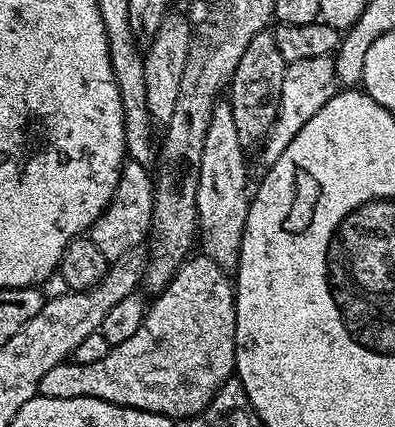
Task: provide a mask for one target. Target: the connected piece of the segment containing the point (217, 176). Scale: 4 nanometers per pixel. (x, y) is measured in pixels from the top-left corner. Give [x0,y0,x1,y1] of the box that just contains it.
[197,101,251,269]

